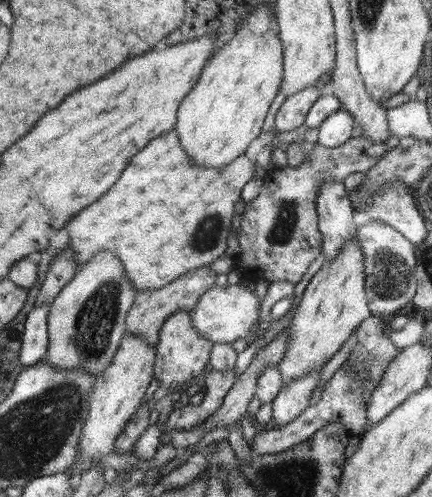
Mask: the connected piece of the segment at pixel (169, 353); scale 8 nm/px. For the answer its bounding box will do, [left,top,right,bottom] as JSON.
[153,310,214,387]

